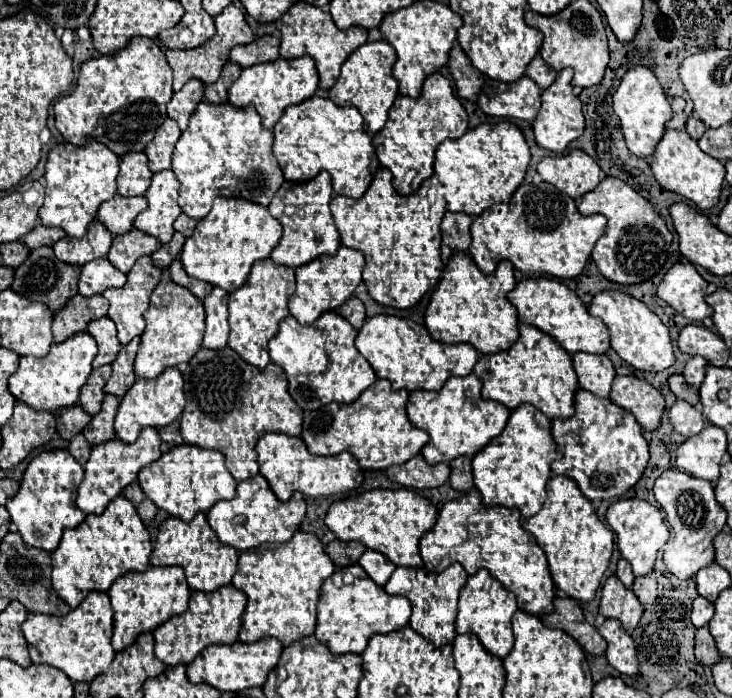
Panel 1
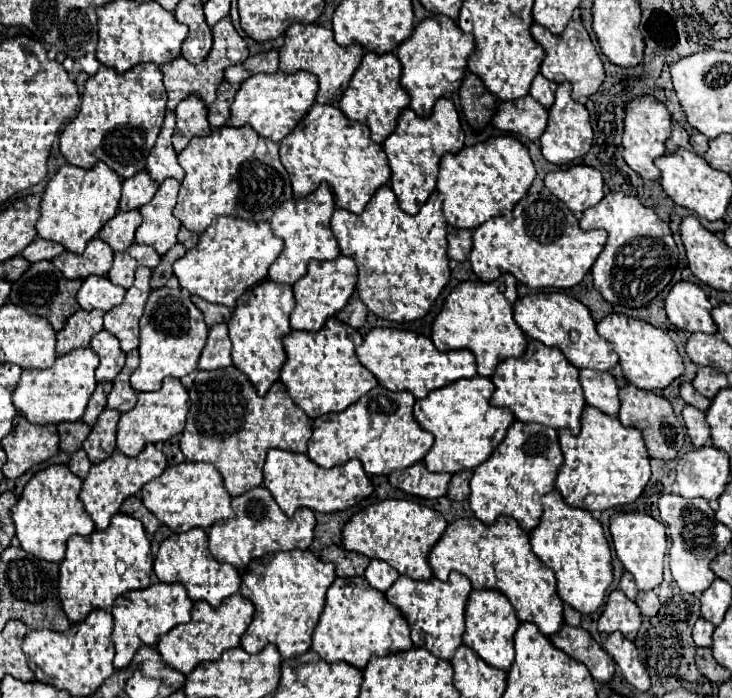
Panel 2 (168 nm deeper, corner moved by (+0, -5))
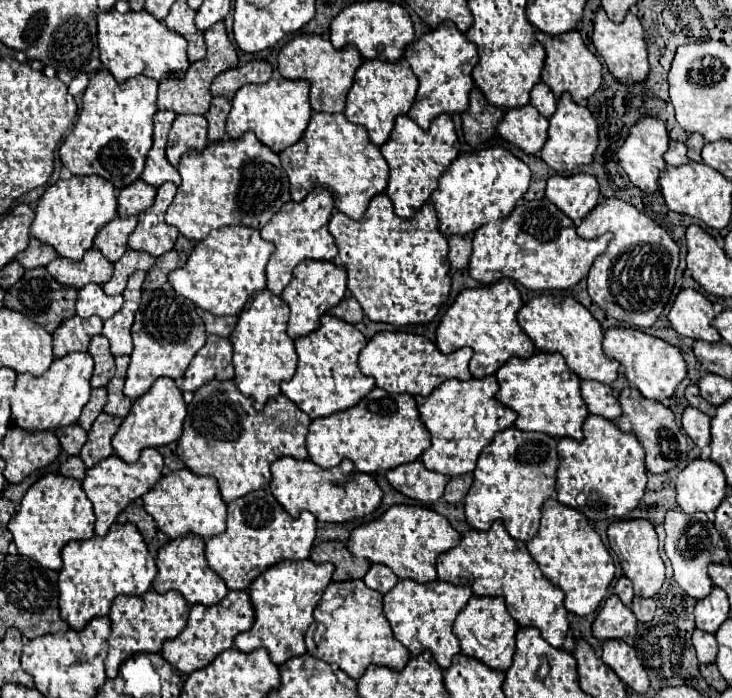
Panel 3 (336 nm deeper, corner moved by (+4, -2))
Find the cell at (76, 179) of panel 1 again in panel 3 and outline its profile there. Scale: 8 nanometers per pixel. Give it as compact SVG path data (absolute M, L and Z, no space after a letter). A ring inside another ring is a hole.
M98 175L72 177L68 181L60 179L40 197L36 217L30 225L30 235L54 247L60 257L80 261L82 255L92 249L96 233L116 217L116 207L116 193L110 181Z

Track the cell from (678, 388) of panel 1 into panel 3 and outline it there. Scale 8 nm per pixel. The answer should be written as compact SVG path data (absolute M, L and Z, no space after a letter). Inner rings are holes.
M690 385L690 387L686 389L686 399L688 399L688 403L690 403L692 407L696 407L696 409L700 409L700 411L704 411L704 413L708 413L708 409L712 407L712 405L700 395L698 385Z

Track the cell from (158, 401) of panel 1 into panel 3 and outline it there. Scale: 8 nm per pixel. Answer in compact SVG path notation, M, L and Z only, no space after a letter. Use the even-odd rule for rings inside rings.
M160 377L146 395L138 397L132 403L132 409L128 417L122 421L118 433L112 437L114 453L126 461L136 463L140 457L140 451L146 447L162 447L172 441L178 441L182 435L182 421L186 417L186 403L182 399L180 389L170 377Z

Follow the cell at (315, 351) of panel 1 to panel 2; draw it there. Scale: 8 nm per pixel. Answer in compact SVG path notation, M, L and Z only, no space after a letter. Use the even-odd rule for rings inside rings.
M328 318L318 332L292 330L282 338L282 344L286 350L286 364L280 370L280 380L284 380L290 398L310 418L342 412L368 390L378 386L376 376L356 358L356 346L362 344L360 332L336 318Z

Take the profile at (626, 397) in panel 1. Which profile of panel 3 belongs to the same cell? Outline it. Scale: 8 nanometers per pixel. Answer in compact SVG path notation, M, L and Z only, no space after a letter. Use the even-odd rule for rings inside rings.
M626 387L620 393L620 405L622 405L622 417L616 421L616 425L624 433L634 433L636 439L642 443L642 447L646 451L646 471L648 473L660 475L670 469L684 467L688 463L686 435L678 429L676 421L674 421L674 413L668 407L642 397L642 393L636 387Z

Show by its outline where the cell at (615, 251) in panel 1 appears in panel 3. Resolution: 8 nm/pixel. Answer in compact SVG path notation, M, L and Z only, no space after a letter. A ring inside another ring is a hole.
M606 199L598 203L592 215L578 227L582 239L594 239L604 233L612 233L612 239L588 273L588 295L610 317L636 329L652 327L662 315L674 289L680 255L678 245L660 225L622 199Z

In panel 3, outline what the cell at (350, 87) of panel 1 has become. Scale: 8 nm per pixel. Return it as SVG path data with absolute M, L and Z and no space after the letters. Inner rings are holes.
M364 61L360 69L356 71L354 85L346 99L344 115L350 123L366 127L370 141L374 145L382 145L388 141L390 131L394 127L394 121L398 115L406 115L416 99L418 91L418 79L412 73L412 69L398 61L398 63L386 63L386 61Z

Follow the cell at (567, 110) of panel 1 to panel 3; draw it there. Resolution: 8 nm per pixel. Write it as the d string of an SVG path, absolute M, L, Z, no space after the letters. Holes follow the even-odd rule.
M568 93L562 95L562 99L558 101L558 109L556 113L550 117L550 135L546 145L540 151L540 157L558 173L564 171L572 171L580 165L588 165L594 161L594 151L598 147L598 125L596 119L592 117L592 113L574 103L572 97Z

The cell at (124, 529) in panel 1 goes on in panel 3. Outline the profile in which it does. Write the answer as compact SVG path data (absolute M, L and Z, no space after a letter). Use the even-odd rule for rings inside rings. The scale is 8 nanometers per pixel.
M114 523L104 537L70 541L62 549L64 567L60 571L60 615L70 629L80 631L94 617L106 617L118 595L144 595L158 573L154 557L132 523Z

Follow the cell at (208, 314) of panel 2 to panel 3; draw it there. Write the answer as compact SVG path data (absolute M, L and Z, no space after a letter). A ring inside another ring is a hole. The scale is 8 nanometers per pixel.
M204 311L204 313L202 313L202 321L204 321L208 333L218 335L218 337L230 337L232 329L236 327L238 317L216 317L216 315Z

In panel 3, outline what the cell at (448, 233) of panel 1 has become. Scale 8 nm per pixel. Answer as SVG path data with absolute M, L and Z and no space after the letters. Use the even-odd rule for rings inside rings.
M452 235L448 237L448 261L454 269L464 269L470 261L470 253L472 253L472 239L470 235Z

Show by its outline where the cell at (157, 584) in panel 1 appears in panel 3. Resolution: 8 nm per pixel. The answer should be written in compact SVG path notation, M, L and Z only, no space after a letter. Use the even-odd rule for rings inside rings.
M150 589L146 595L118 595L110 609L112 633L108 637L108 657L106 675L114 679L120 665L136 653L160 653L164 639L174 639L186 627L188 603L178 591L168 591L164 595Z

